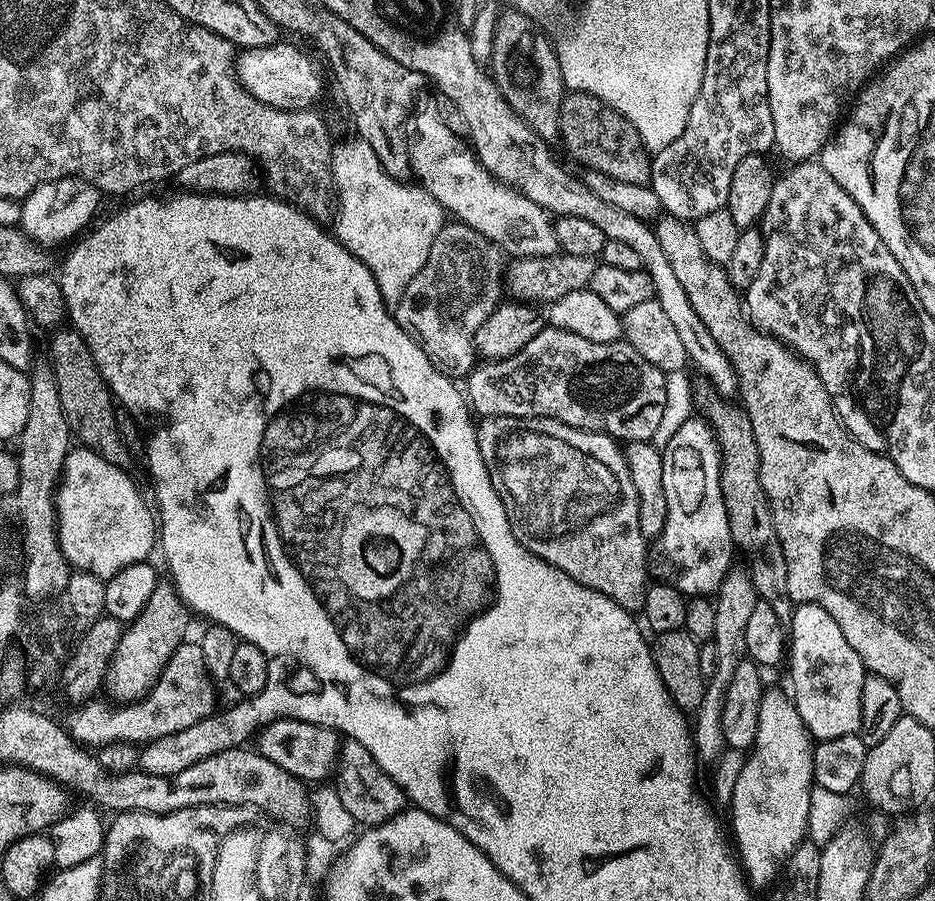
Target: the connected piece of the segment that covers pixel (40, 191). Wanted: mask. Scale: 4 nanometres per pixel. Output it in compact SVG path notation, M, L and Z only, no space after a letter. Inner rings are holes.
M68 177L40 184L21 201L18 226L26 237L41 246L71 241L86 228L84 226L98 208L98 199L100 196L96 189L79 178Z

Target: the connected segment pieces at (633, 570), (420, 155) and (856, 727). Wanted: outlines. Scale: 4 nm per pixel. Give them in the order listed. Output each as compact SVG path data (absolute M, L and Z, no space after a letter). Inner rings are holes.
M489 416L479 421L476 437L478 438L478 450L482 454L482 462L490 474L490 482L496 488L498 498L502 498L502 506L508 515L510 526L526 546L538 558L550 562L558 570L562 570L574 582L586 586L590 590L598 590L603 596L610 597L615 604L636 610L644 603L644 589L650 580L650 548L644 539L642 530L638 526L638 494L634 490L634 478L630 476L628 463L624 457L624 448L613 437L604 432L583 432L580 428L571 428L557 420L547 420L541 416L528 416L525 420L519 420L513 416Z
M417 99L414 104L415 114L407 117L402 132L406 137L406 151L408 153L408 167L413 177L417 176L419 187L429 192L436 201L444 208L449 217L455 218L459 223L478 230L486 239L500 247L509 257L519 258L522 256L555 256L558 249L556 246L556 235L552 229L553 221L549 213L542 206L530 202L518 190L501 184L488 171L486 166L476 157L475 152L456 132L440 120L436 113L436 104L432 100Z
M796 604L792 610L790 621L790 646L792 642L792 693L791 699L796 705L798 714L806 726L808 735L813 741L842 738L842 734L857 734L860 731L862 718L862 682L866 669L862 658L846 642L842 630L838 630L838 622L822 610L817 604Z

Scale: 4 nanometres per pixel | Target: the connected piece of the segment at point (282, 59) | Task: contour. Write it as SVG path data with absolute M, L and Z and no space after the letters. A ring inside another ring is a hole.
M267 44L265 48L245 48L239 53L237 75L244 88L263 104L275 108L289 108L291 112L308 110L324 92L324 80L320 77L320 68L300 48L292 44Z

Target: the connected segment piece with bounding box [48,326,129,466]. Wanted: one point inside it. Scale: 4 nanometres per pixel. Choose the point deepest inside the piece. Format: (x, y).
(87, 403)

